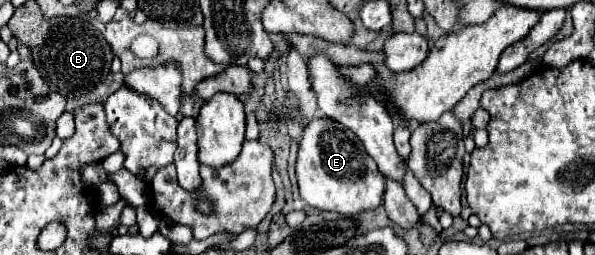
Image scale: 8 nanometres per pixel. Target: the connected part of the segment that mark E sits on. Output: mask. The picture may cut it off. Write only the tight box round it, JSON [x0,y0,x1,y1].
[297,120,385,216]

